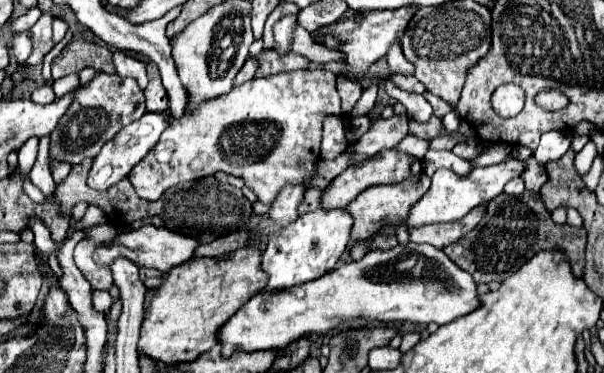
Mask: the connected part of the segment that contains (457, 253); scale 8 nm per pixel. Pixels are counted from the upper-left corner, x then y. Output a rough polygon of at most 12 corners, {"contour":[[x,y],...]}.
{"contour":[[538,193],[498,195],[444,253],[502,283],[538,251],[584,273],[586,229],[556,225]]}

